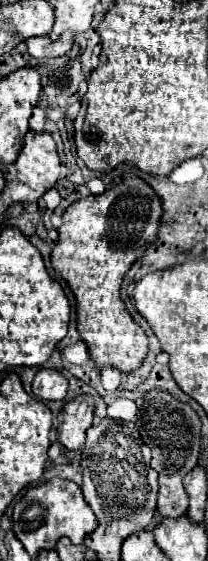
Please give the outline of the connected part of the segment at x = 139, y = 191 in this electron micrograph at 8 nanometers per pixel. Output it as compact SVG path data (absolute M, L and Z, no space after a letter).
M124 176L120 184L110 186L100 196L90 194L76 200L62 216L50 262L76 298L76 328L100 370L108 366L130 374L142 366L148 354L148 336L126 312L118 290L130 266L156 240L160 216L160 198L136 176Z

